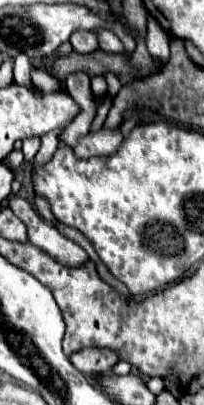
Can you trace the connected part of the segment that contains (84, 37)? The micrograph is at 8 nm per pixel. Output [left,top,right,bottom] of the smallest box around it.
[70,30,98,52]

